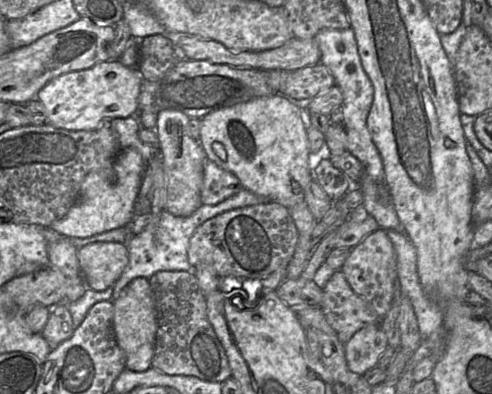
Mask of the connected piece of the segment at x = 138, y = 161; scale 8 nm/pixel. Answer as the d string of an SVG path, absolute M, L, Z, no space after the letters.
M133 147L121 149L113 161L116 178L106 180L106 172L88 173L80 188L77 202L62 219L49 227L66 238L88 238L125 226L135 216L135 201L143 179L145 163L140 152Z

